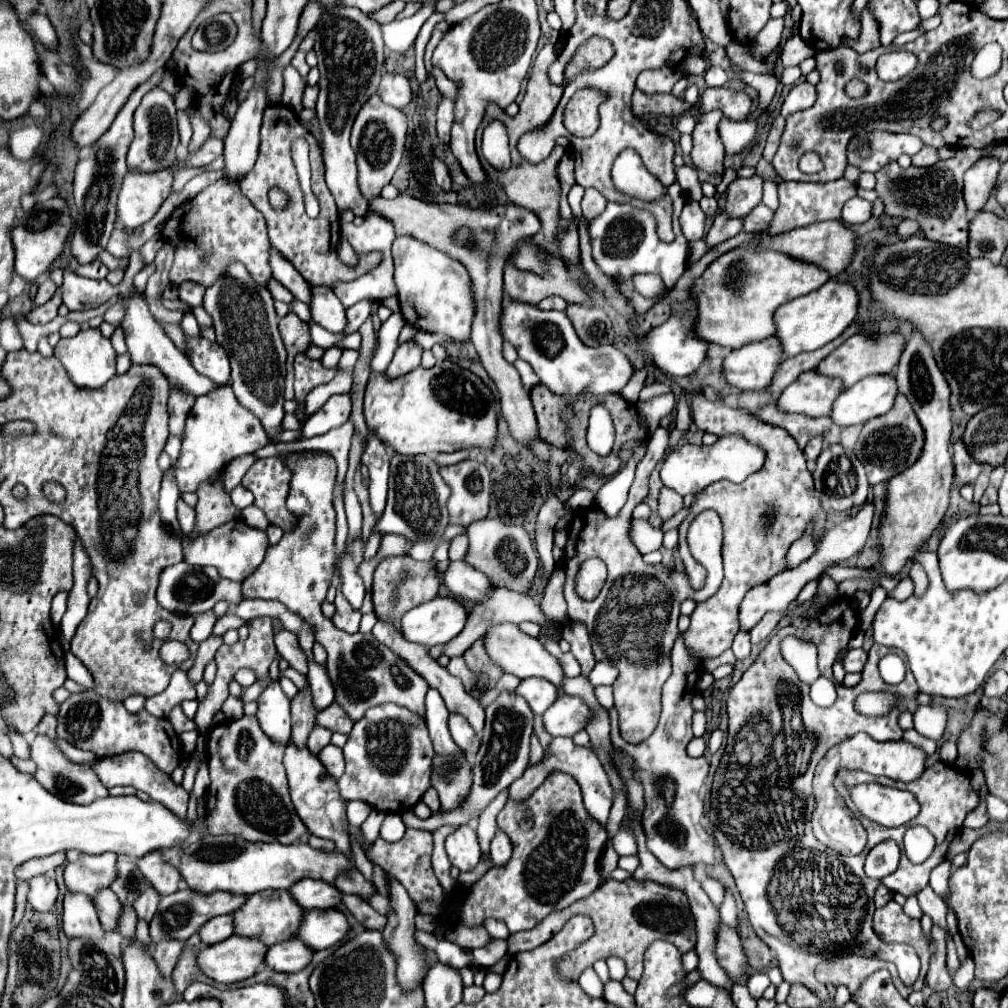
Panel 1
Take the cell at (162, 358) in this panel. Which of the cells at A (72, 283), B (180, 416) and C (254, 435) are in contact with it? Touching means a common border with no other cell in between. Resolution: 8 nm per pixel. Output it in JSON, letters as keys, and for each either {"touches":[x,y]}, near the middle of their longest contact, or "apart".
{"A":{"touches":[129,293]},"B":{"touches":[183,392]},"C":{"touches":[206,392]}}

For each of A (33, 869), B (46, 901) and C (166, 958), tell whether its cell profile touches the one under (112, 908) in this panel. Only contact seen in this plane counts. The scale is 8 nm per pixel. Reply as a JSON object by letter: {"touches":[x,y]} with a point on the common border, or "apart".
{"A":"apart","B":"apart","C":"apart"}

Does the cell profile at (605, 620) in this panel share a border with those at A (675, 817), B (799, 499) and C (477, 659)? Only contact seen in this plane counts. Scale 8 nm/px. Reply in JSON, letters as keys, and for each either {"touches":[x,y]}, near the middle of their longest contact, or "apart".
{"A":{"touches":[660,704]},"B":{"touches":[688,580]},"C":"apart"}

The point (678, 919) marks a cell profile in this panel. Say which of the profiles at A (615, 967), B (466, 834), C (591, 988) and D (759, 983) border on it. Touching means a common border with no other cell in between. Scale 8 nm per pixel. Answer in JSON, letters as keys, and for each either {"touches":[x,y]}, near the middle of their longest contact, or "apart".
{"A":{"touches":[622,959]},"B":"apart","C":{"touches":[583,971]},"D":"apart"}

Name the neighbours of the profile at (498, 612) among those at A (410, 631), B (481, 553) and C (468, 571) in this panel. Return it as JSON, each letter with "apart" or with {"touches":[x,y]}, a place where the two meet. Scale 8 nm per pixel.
{"A":{"touches":[452,638]},"B":{"touches":[512,590]},"C":{"touches":[485,595]}}

